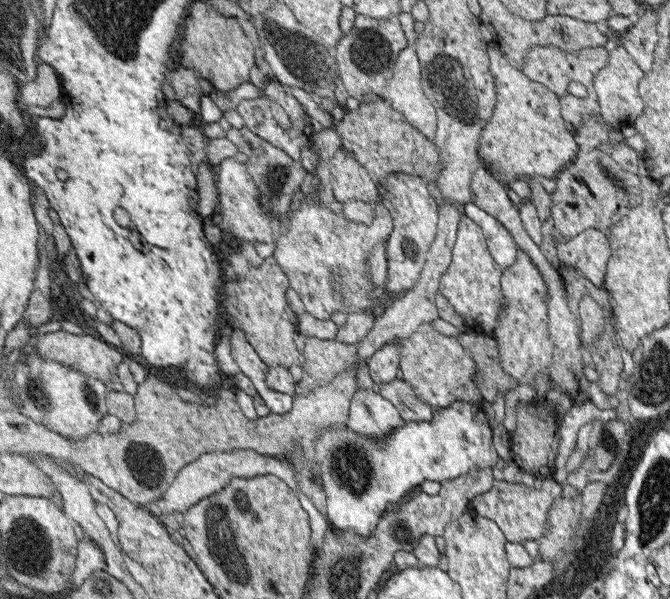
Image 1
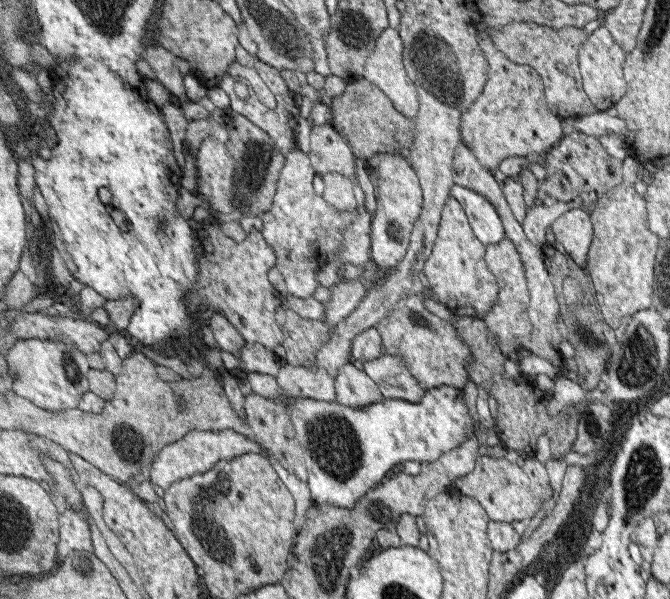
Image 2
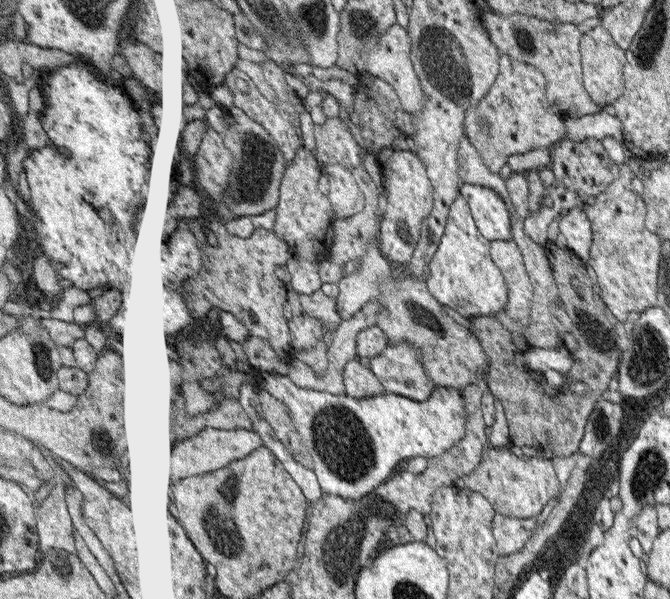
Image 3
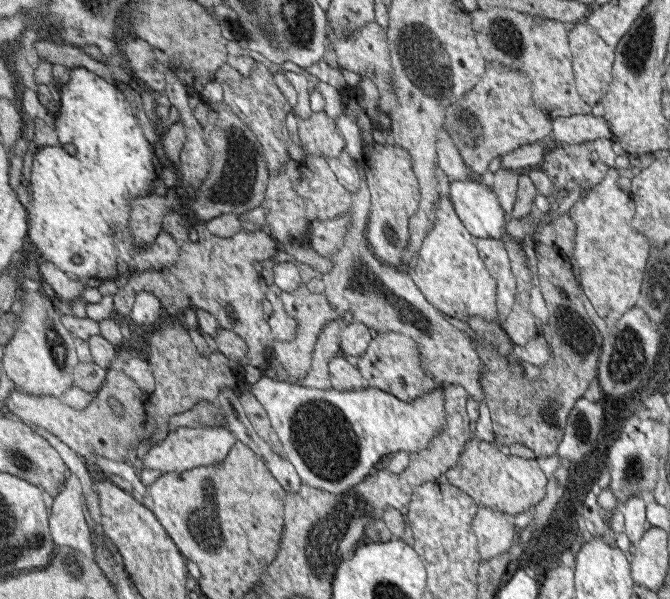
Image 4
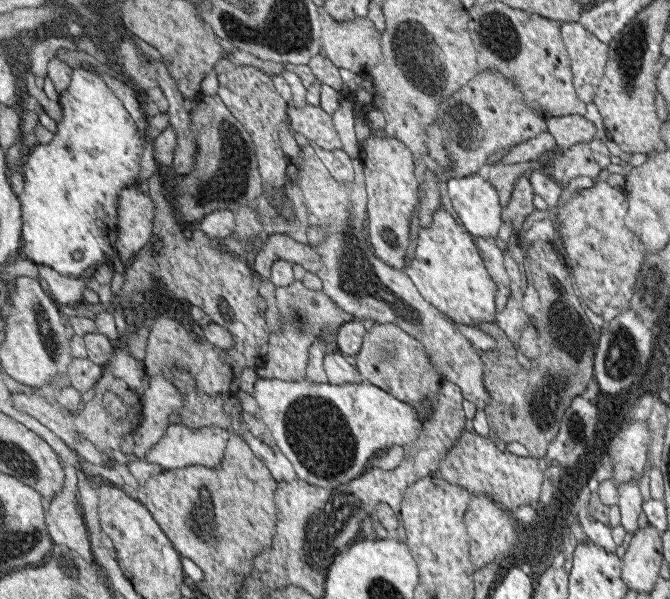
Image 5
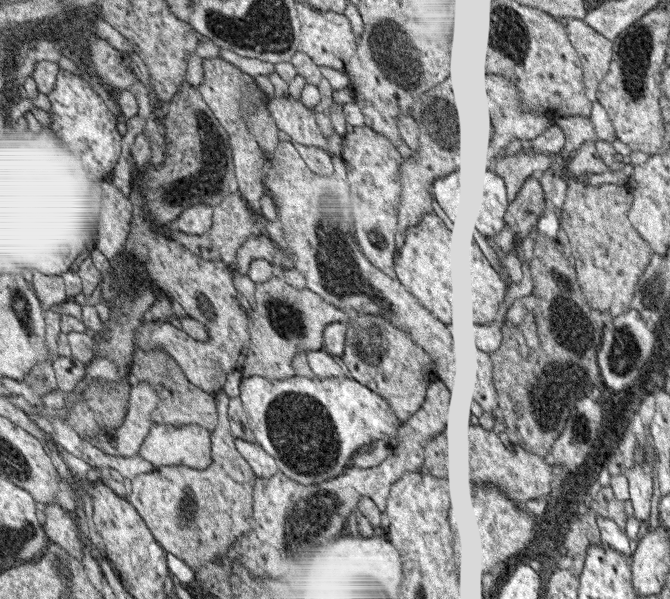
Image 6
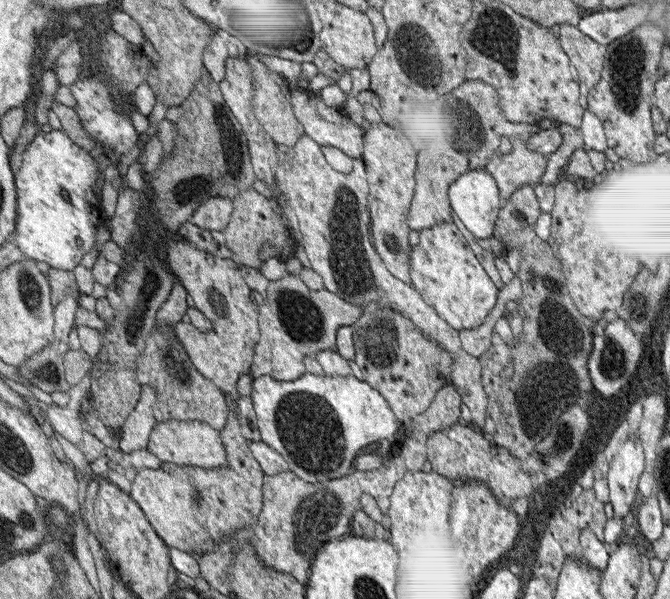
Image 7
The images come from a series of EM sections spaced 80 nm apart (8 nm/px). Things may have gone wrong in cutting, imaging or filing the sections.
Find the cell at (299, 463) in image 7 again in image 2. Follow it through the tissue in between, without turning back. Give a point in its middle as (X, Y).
(349, 451)

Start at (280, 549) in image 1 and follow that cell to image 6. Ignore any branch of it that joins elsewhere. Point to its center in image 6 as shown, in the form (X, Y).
(169, 501)

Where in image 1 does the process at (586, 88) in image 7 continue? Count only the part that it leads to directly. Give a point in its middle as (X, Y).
(615, 84)

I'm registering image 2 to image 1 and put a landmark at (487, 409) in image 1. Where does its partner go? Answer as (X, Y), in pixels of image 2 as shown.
(475, 391)

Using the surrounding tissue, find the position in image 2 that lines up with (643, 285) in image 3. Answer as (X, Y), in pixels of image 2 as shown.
(633, 285)

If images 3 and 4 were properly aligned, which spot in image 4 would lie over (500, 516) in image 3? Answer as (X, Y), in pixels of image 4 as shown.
(488, 516)

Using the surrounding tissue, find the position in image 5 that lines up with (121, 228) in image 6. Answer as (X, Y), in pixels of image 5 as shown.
(135, 228)

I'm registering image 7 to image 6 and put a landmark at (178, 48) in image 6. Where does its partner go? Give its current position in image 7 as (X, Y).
(202, 47)

